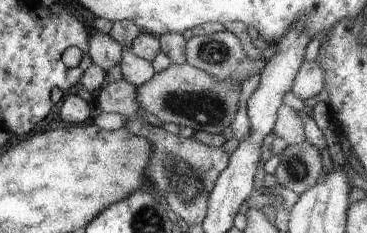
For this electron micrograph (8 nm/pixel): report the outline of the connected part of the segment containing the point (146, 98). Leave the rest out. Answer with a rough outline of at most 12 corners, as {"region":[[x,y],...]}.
{"region":[[170,64],[136,88],[154,122],[222,134],[240,84]]}

